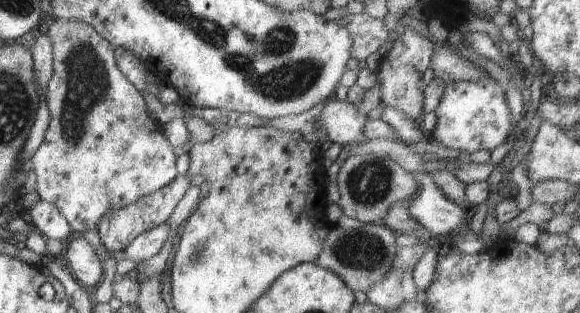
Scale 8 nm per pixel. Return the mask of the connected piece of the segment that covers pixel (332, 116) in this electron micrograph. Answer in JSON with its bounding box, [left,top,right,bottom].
[319,96,369,145]

